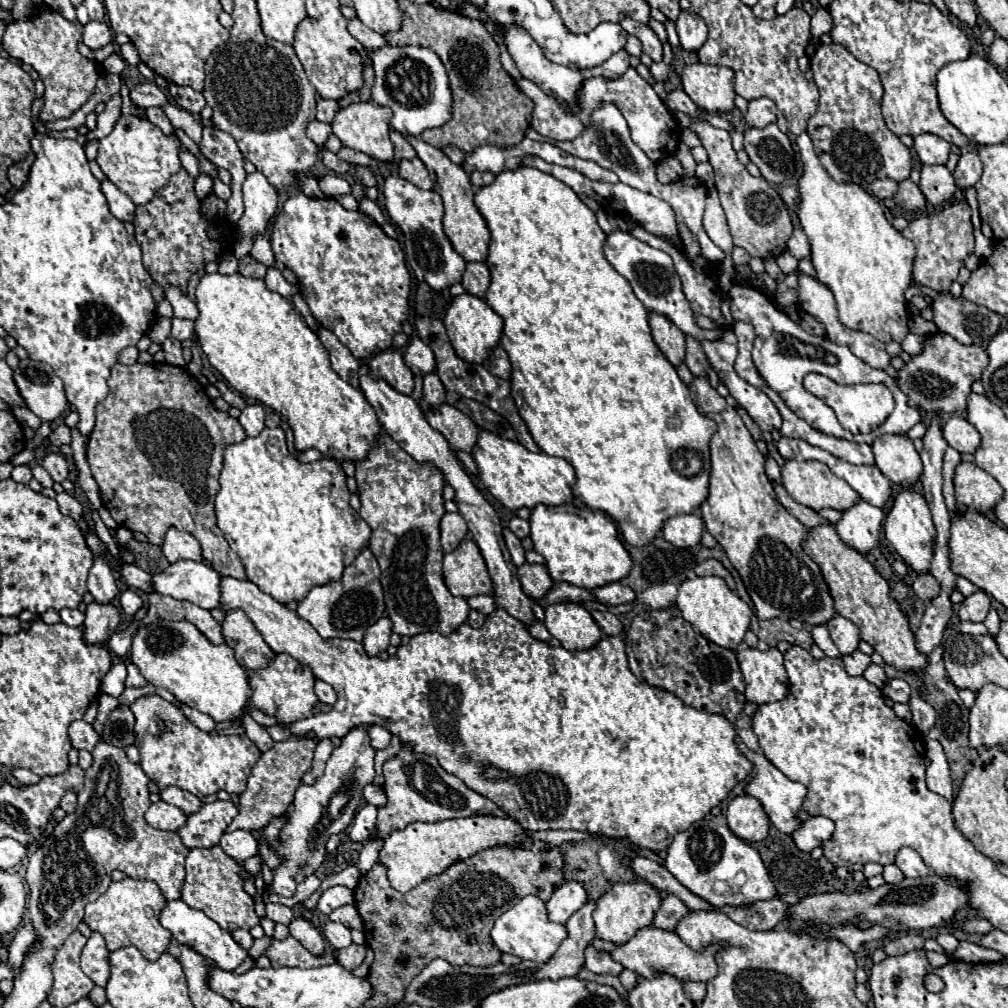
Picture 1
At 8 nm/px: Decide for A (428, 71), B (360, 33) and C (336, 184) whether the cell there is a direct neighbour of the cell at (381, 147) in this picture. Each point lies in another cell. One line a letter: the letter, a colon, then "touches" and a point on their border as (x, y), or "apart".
A: touches (387, 107)
B: apart
C: apart

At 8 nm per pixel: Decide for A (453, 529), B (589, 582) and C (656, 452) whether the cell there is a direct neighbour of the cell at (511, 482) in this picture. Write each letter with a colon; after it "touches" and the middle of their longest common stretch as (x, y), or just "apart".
A: apart
B: touches (551, 505)
C: touches (570, 464)

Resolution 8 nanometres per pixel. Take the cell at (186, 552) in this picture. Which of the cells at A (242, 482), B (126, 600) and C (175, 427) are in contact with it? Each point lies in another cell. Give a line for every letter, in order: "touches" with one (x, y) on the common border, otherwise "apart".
A: apart
B: apart
C: touches (189, 533)

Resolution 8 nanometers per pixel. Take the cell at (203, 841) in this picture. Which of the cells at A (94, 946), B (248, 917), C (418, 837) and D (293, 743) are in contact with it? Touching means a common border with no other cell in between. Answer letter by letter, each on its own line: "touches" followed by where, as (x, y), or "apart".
A: apart
B: touches (204, 847)
C: apart
D: touches (233, 818)

